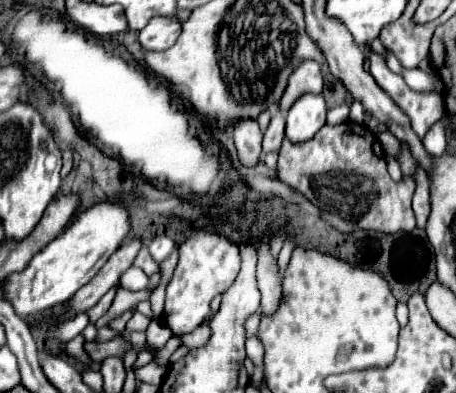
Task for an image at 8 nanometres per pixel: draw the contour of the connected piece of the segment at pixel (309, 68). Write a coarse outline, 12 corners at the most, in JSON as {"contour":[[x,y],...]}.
{"contour":[[315,61],[301,63],[279,101],[287,109],[303,93],[321,93],[323,75]]}

